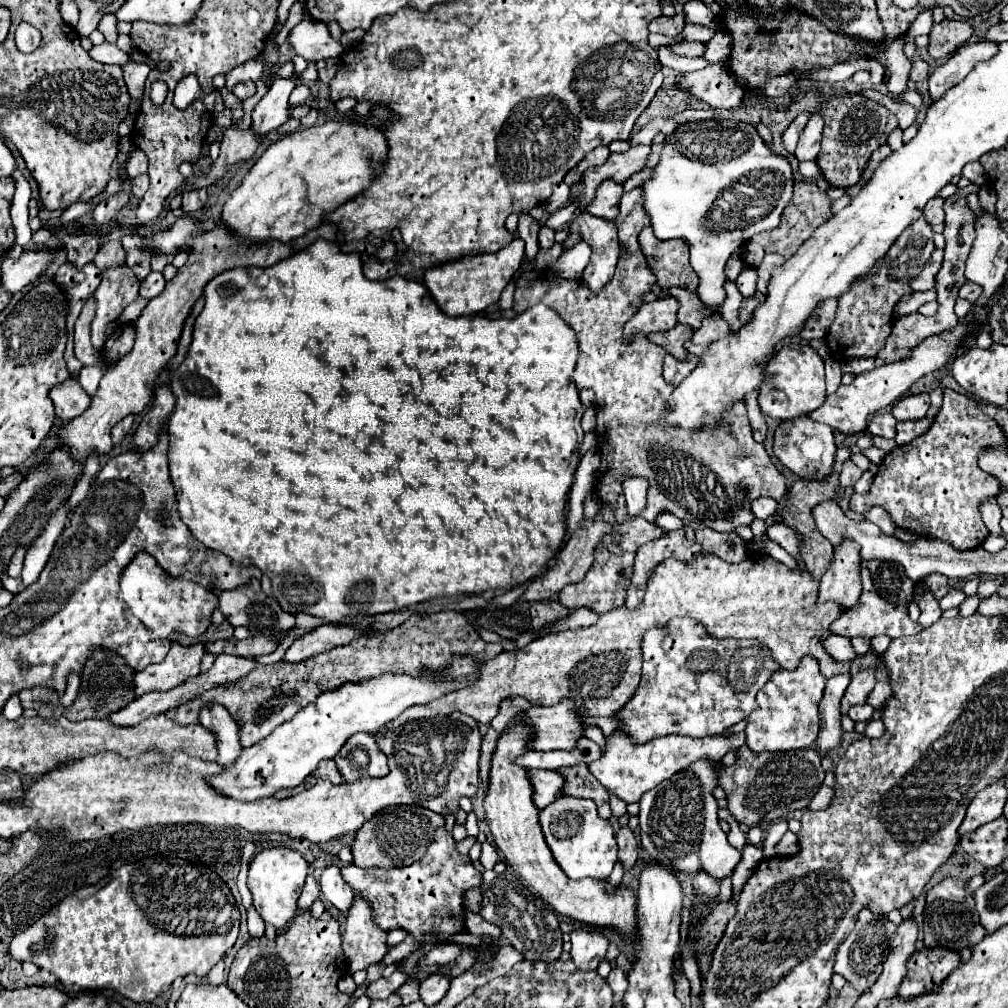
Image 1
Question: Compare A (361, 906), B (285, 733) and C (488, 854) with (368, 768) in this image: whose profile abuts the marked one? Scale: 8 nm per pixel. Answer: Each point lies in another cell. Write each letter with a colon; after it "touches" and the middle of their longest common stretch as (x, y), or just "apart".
A: apart
B: touches (348, 739)
C: apart

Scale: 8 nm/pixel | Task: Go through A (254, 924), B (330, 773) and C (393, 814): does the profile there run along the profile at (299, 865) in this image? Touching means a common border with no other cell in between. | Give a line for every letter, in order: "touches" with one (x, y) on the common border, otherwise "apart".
A: touches (259, 915)
B: apart
C: apart

